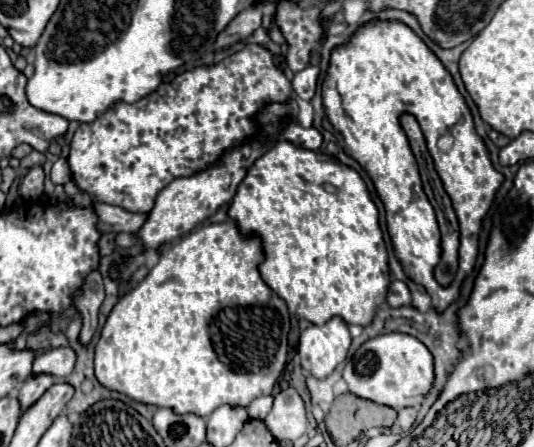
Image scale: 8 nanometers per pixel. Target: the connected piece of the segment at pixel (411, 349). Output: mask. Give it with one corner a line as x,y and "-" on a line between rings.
400,332
382,334
378,338
372,338
372,340
364,342
358,348
358,352
346,362
346,366
344,366
344,380
348,384
348,390
352,394
360,396
360,398
372,400
376,404
390,406
394,410
402,410
402,408
408,408
408,406
418,408
424,402
426,394
430,392
430,388
434,384
434,358
432,358
430,350
420,340
416,340
414,336
400,334

